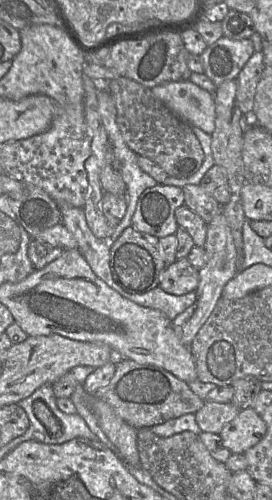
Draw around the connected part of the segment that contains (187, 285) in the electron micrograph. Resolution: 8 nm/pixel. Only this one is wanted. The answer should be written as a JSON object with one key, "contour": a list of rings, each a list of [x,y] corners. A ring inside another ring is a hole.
{"contour":[[[187,257],[168,265],[160,274],[159,286],[168,294],[181,296],[196,291],[199,285],[199,271]]]}

